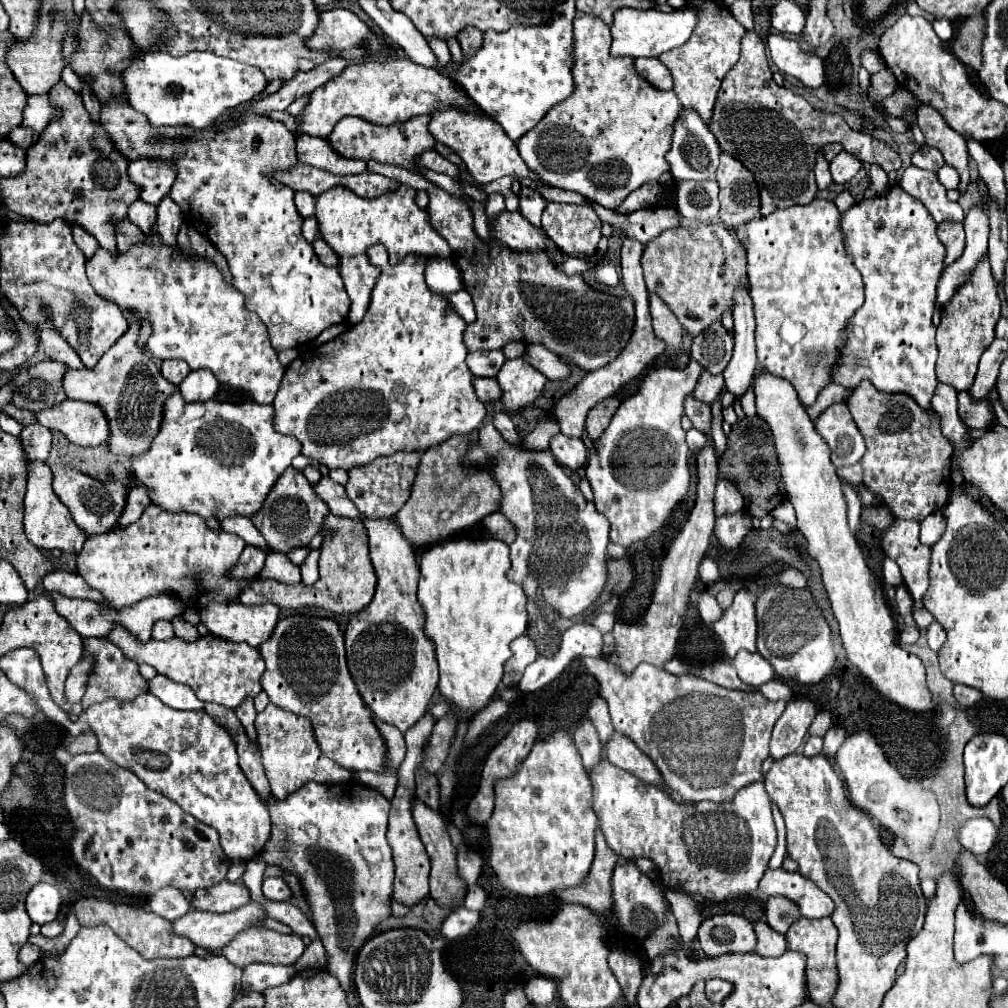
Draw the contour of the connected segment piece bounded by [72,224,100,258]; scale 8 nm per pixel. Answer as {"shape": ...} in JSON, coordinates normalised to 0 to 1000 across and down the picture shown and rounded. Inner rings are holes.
{"shape":[[[71,224],[71,234],[73,234],[73,240],[75,240],[75,244],[83,250],[83,254],[85,256],[89,256],[97,246],[99,246],[99,242],[95,240],[95,236],[91,236],[91,232],[87,232],[83,226],[79,226],[79,224]]]}

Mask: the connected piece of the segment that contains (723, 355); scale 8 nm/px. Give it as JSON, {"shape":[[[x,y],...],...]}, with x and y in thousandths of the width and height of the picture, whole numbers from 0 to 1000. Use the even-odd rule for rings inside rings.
{"shape":[[[708,319],[706,323],[702,323],[702,327],[694,329],[694,331],[688,335],[687,343],[688,343],[688,349],[685,347],[685,351],[688,353],[688,357],[690,357],[696,365],[700,365],[700,367],[706,369],[706,371],[716,371],[718,365],[722,363],[724,355],[726,355],[728,333],[726,333],[718,323],[716,323],[716,319]]]}

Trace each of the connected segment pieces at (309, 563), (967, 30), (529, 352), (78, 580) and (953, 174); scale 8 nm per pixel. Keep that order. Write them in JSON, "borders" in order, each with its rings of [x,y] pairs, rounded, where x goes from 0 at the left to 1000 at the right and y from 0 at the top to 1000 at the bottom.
{"borders":[[[[310,546],[304,556],[298,560],[298,569],[300,569],[300,577],[302,579],[312,579],[315,575],[315,552],[317,546]]],[[[962,16],[952,26],[944,50],[950,56],[950,60],[966,69],[972,69],[972,42],[976,38],[976,18],[974,16]]],[[[524,341],[520,357],[524,357],[532,367],[536,367],[544,377],[560,377],[565,373],[565,363],[558,359],[550,349],[542,347],[538,341]]],[[[65,565],[48,567],[44,571],[44,585],[56,585],[56,587],[60,587],[63,591],[87,593],[87,595],[93,595],[93,597],[105,597],[103,591],[97,585],[89,583],[79,569],[65,567]]],[[[935,165],[935,167],[931,169],[931,179],[933,179],[933,183],[935,183],[938,188],[948,187],[950,181],[952,181],[950,171],[948,171],[944,165]]]]}

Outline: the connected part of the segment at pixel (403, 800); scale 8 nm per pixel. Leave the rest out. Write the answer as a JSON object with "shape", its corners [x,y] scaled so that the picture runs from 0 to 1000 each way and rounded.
{"shape":[[[423,706],[403,728],[403,752],[397,758],[395,764],[395,782],[393,788],[389,792],[389,804],[387,804],[387,815],[385,815],[384,833],[389,839],[391,845],[391,857],[393,857],[393,871],[391,871],[391,885],[389,885],[389,893],[409,901],[413,897],[417,897],[421,891],[425,891],[425,867],[427,867],[427,851],[421,843],[421,837],[415,829],[411,812],[409,812],[409,798],[413,792],[413,778],[411,778],[411,768],[413,764],[419,760],[421,756],[421,742],[425,738],[425,732],[429,728],[433,714],[429,712],[427,706]]]}

